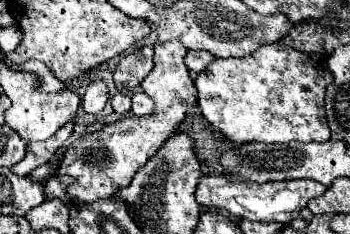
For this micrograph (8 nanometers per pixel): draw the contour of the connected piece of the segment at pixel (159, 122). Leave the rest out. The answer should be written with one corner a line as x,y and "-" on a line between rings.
179,43
155,45
155,67
141,83
143,91
155,101
155,109
151,115
119,119
109,129
85,133
83,139
77,139
65,149
57,173
71,175
75,179
67,187
67,193
71,197
81,199
83,203
93,203
97,199
111,197
119,189
127,187
137,169
147,163
149,155
153,155
163,145
163,141
177,129
177,125
183,123
187,107
197,99
193,79
189,77
189,71
183,63
185,53
187,49

